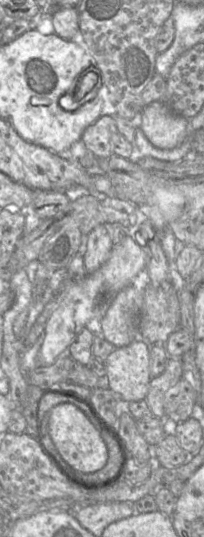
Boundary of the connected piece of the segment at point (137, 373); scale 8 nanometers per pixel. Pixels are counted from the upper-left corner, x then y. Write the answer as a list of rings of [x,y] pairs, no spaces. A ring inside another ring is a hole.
[[[141,338],[115,348],[104,362],[109,389],[123,402],[144,400],[151,380],[149,344]]]

